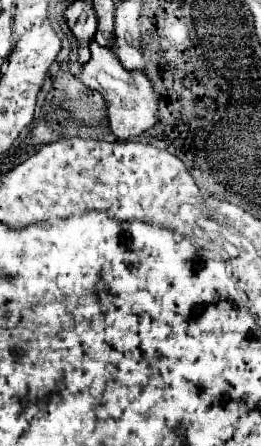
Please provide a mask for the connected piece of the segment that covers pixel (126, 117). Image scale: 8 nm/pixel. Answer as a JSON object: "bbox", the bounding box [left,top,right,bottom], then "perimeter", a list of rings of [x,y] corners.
{"bbox":[80,40,158,140],"perimeter":[[[94,40],[90,44],[90,52],[92,58],[88,64],[84,64],[80,80],[88,86],[94,88],[96,92],[100,92],[106,100],[106,112],[108,112],[108,122],[112,132],[120,138],[120,140],[128,140],[134,136],[140,136],[142,132],[154,128],[158,124],[158,98],[154,94],[154,88],[150,84],[150,80],[146,78],[144,72],[130,72],[126,70],[112,48],[102,48],[98,46]]]}

